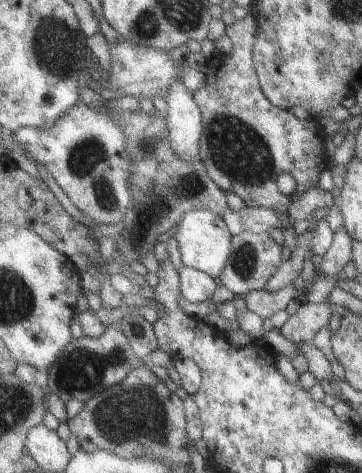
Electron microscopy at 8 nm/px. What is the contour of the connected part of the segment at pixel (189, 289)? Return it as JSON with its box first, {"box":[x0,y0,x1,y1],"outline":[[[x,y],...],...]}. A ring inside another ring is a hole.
{"box":[179,267,218,303],"outline":[[[181,267],[179,271],[179,290],[190,303],[208,301],[218,288],[216,278],[192,267]]]}

